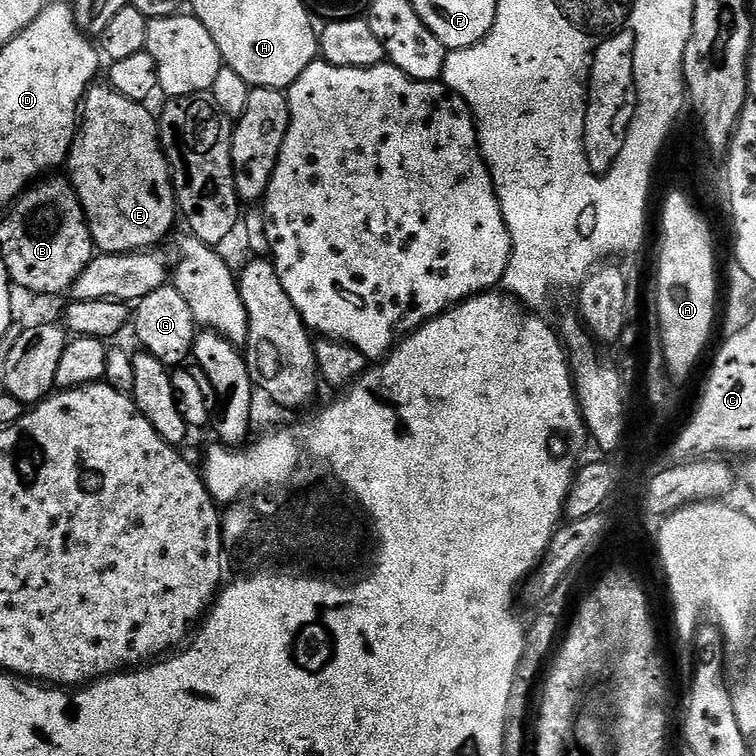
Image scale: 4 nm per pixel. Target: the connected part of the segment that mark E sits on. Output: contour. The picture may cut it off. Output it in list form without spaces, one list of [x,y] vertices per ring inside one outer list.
[[[104,82],[93,83],[84,96],[76,139],[66,161],[66,176],[82,202],[92,243],[101,253],[151,249],[175,226],[176,220],[178,224],[176,192],[172,189],[172,172],[164,157],[164,147],[160,145],[158,120],[144,108],[147,107],[141,101],[122,98]]]

